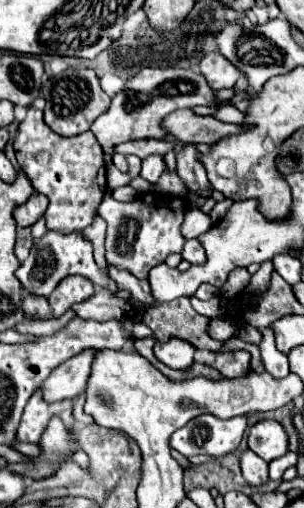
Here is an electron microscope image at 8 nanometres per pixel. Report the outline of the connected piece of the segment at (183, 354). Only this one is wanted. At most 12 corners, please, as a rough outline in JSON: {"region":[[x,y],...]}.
{"region":[[155,340],[159,362],[175,370],[193,364],[195,348],[171,340]]}

